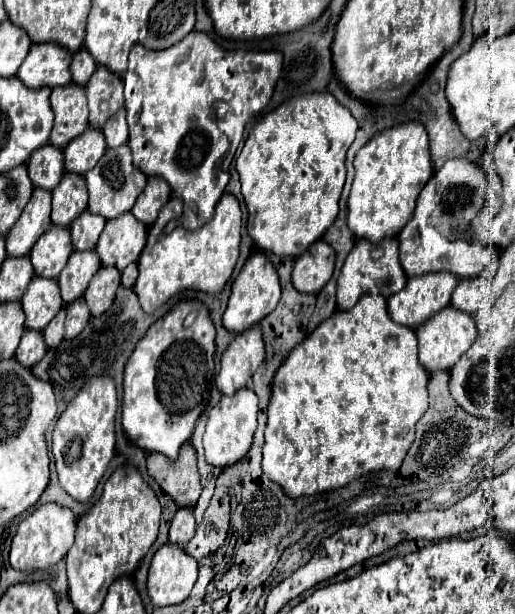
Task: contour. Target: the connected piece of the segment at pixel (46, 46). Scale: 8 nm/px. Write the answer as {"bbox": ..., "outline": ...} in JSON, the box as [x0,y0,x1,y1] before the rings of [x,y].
{"bbox":[17,43,71,89],"outline":[[[39,43],[31,45],[23,67],[19,67],[17,77],[25,87],[41,89],[41,87],[59,87],[71,83],[69,73],[71,55],[67,49],[57,43]]]}

